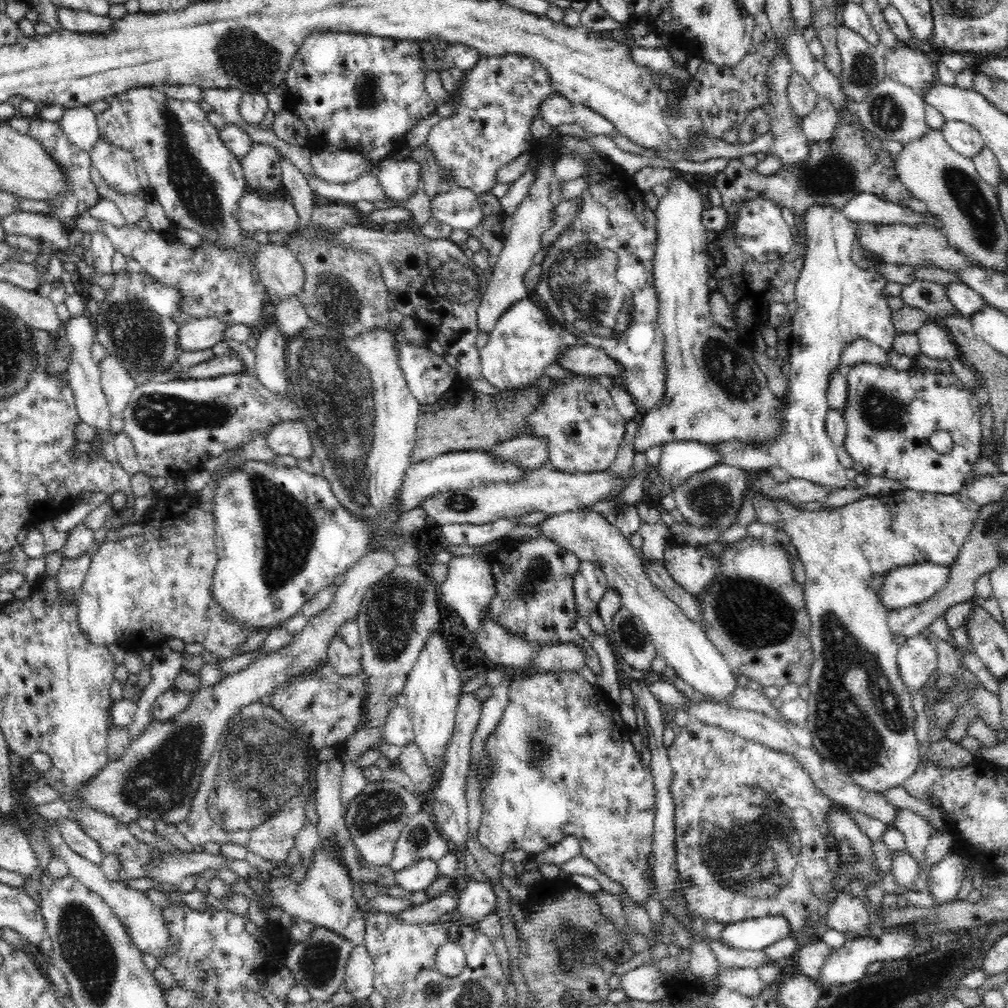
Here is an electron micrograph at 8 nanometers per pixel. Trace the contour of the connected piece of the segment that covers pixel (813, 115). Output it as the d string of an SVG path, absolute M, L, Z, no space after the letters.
M818 97L814 110L803 118L801 127L810 142L831 141L834 139L838 124L840 121L838 121L838 113L834 105L830 104L830 100Z

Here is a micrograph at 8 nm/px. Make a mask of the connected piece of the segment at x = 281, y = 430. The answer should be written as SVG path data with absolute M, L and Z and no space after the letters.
M301 418L273 426L266 439L270 448L280 456L290 455L300 461L309 460L314 453L310 431Z

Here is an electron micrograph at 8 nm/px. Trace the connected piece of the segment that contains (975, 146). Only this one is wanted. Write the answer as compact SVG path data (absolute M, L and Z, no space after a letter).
M946 121L941 129L946 142L958 154L972 158L984 148L984 141L980 133L972 126L958 121Z

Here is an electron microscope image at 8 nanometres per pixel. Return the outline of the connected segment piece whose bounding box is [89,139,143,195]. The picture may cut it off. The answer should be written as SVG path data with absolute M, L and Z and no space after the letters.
M99 139L89 153L91 162L112 190L124 195L135 195L143 190L136 175L137 162L130 151L118 150L108 141Z

